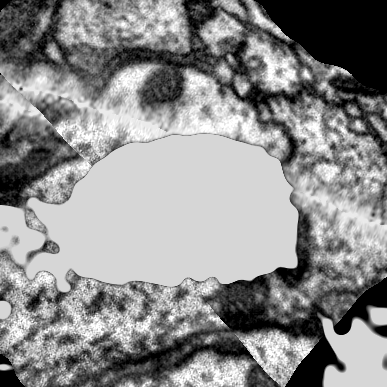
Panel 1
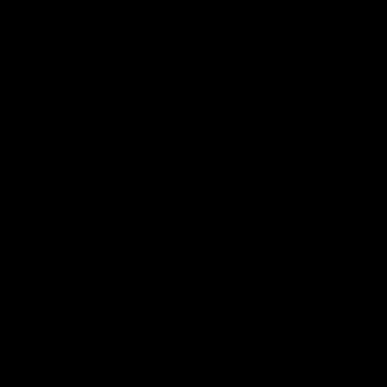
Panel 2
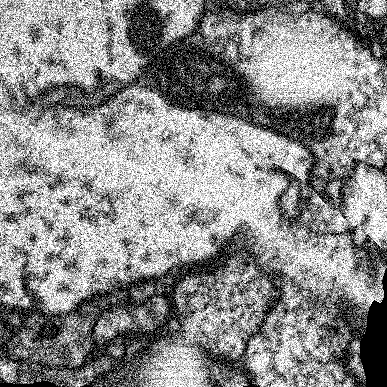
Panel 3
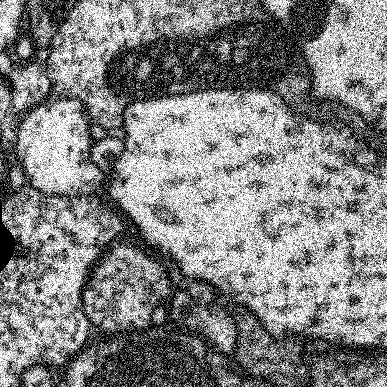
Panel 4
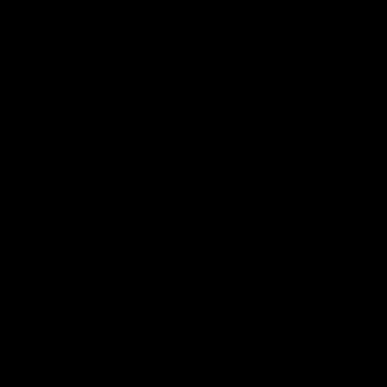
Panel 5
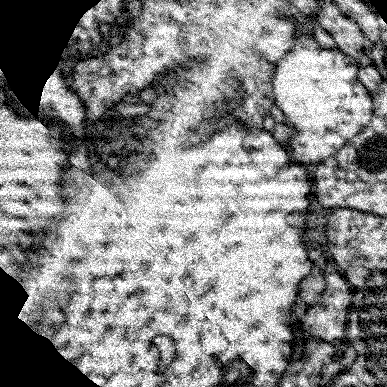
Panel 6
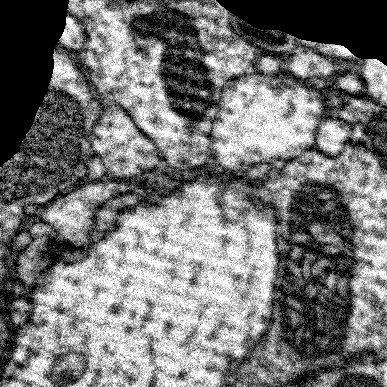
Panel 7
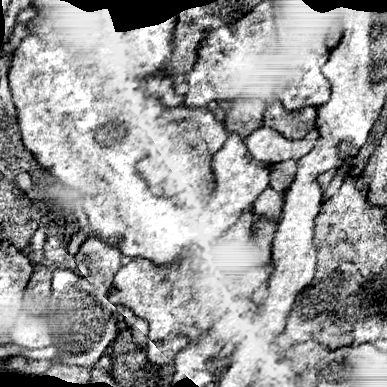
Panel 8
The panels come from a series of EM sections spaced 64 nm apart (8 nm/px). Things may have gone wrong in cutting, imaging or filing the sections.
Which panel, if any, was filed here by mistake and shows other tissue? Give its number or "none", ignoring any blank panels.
8

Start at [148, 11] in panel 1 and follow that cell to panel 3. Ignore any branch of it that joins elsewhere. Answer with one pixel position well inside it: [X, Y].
[220, 325]

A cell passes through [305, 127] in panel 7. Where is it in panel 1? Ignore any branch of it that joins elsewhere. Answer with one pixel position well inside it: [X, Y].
[271, 66]

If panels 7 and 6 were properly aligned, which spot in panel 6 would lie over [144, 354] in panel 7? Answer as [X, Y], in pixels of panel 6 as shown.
[133, 280]

